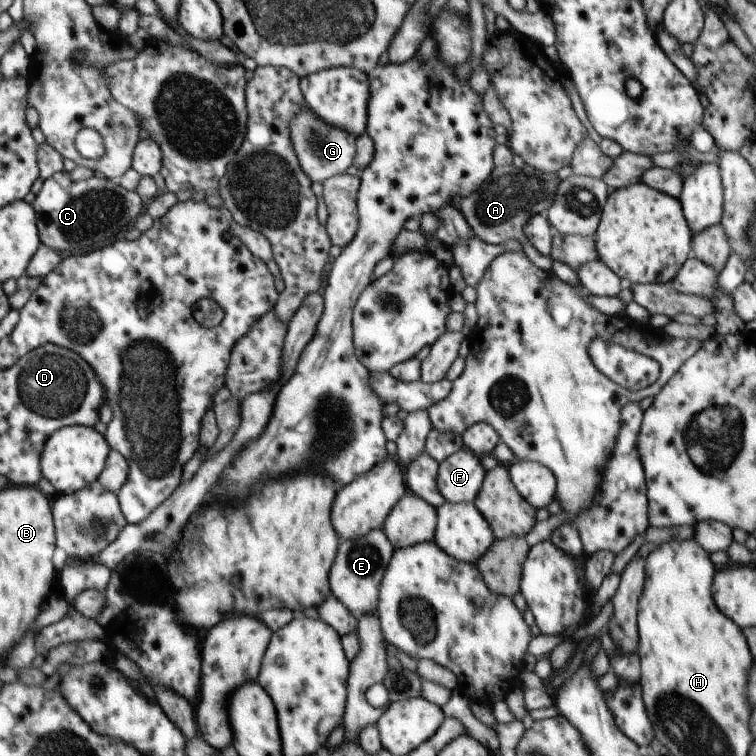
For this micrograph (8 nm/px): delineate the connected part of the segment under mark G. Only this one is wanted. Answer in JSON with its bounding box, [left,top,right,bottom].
[290,108,357,183]

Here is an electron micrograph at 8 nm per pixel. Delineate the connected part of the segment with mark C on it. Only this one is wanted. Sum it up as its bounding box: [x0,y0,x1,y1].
[34,171,142,252]

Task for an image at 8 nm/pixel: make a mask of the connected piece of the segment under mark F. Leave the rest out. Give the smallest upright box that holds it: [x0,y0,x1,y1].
[438,448,487,502]

